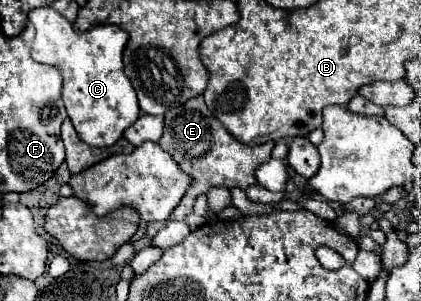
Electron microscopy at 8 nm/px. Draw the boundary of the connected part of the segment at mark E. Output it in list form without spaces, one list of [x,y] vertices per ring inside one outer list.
[[[202,96],[190,98],[182,106],[168,110],[164,120],[166,120],[166,126],[164,126],[164,134],[162,134],[158,144],[168,154],[172,154],[172,158],[180,164],[180,168],[186,174],[190,174],[194,178],[192,186],[188,188],[188,194],[184,194],[182,202],[170,214],[170,220],[180,220],[186,214],[190,214],[194,200],[202,192],[208,192],[214,186],[220,186],[220,188],[234,188],[236,186],[236,188],[244,190],[244,188],[256,184],[254,172],[262,162],[270,160],[270,152],[274,148],[274,142],[266,142],[266,144],[260,144],[260,146],[248,146],[248,144],[236,140],[220,124],[220,120],[214,118],[214,114],[204,104]]]

